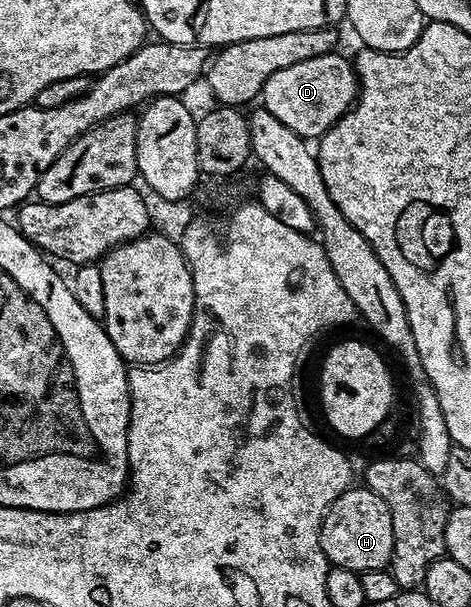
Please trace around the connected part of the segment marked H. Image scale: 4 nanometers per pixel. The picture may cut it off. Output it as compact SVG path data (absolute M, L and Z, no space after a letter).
M369 487L346 488L325 514L319 541L328 565L357 573L387 568L393 554L393 518L389 506Z

